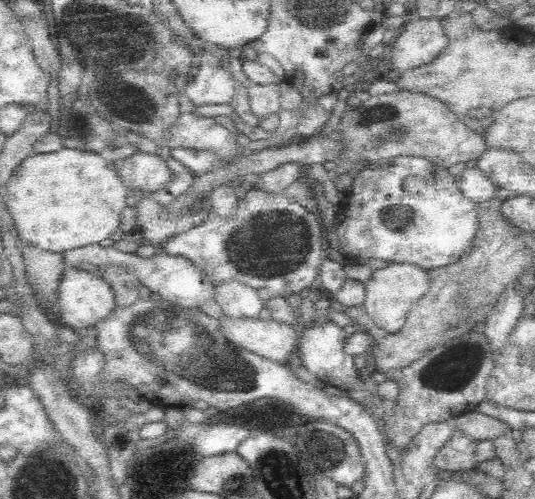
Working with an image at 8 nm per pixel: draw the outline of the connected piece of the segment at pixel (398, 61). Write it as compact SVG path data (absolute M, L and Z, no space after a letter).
M435 16L430 19L407 19L403 32L393 43L391 68L404 73L408 69L430 63L442 53L447 43L444 26Z

